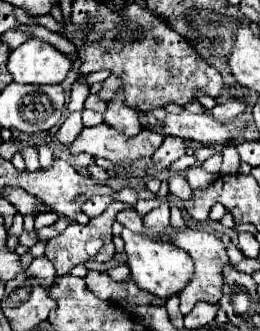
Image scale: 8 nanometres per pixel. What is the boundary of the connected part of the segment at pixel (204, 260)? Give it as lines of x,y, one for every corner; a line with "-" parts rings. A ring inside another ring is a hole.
171,227
169,231
159,231
159,233
149,233
149,237
153,241
169,241
169,243
175,243
179,249
187,251
189,257
193,259
195,263
195,273
191,277
191,281
187,283
187,287
183,287
183,291
179,293
179,299
181,299
181,313
187,315
193,305
199,301
199,299
205,299
209,303
219,303
219,297
221,297
221,285
223,285
223,279
221,279
221,265
223,263
229,263
229,257
227,257
227,249
223,245
223,241
209,233
209,231
201,231
201,229
191,229
191,227
185,227
185,229
175,229

